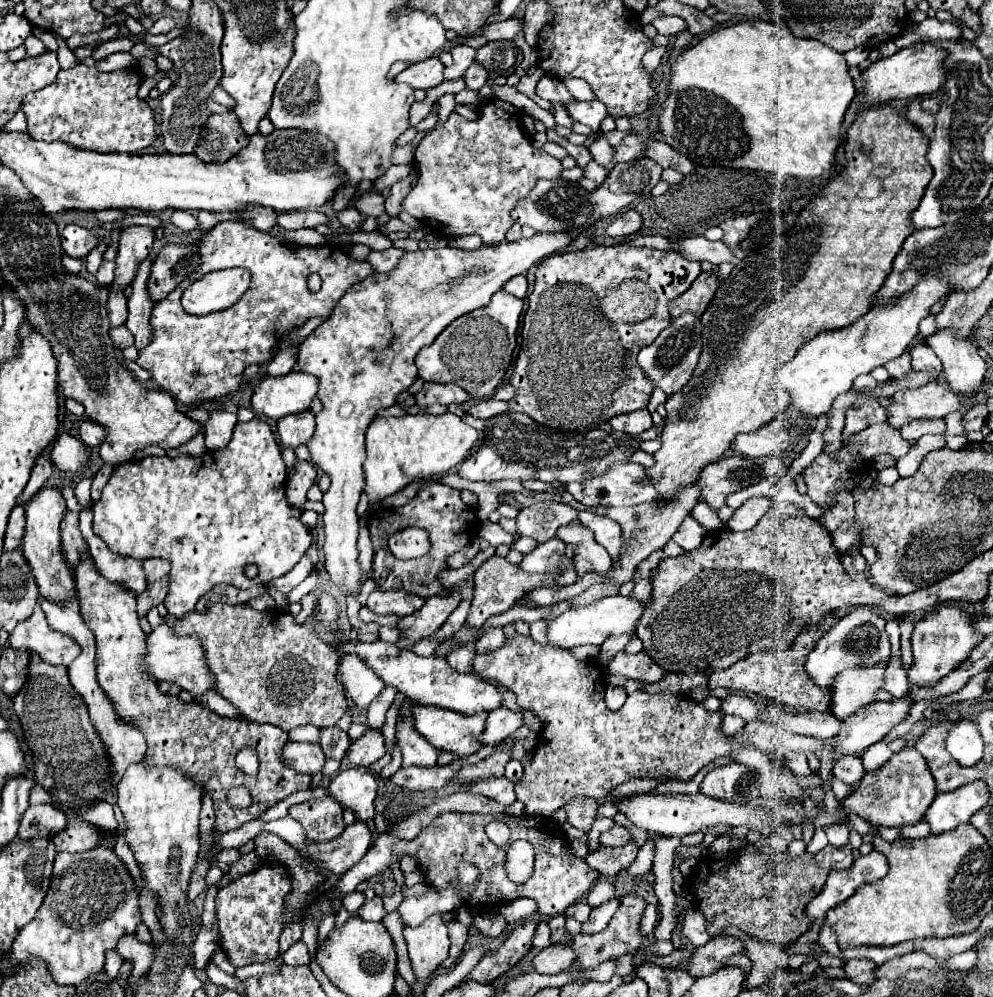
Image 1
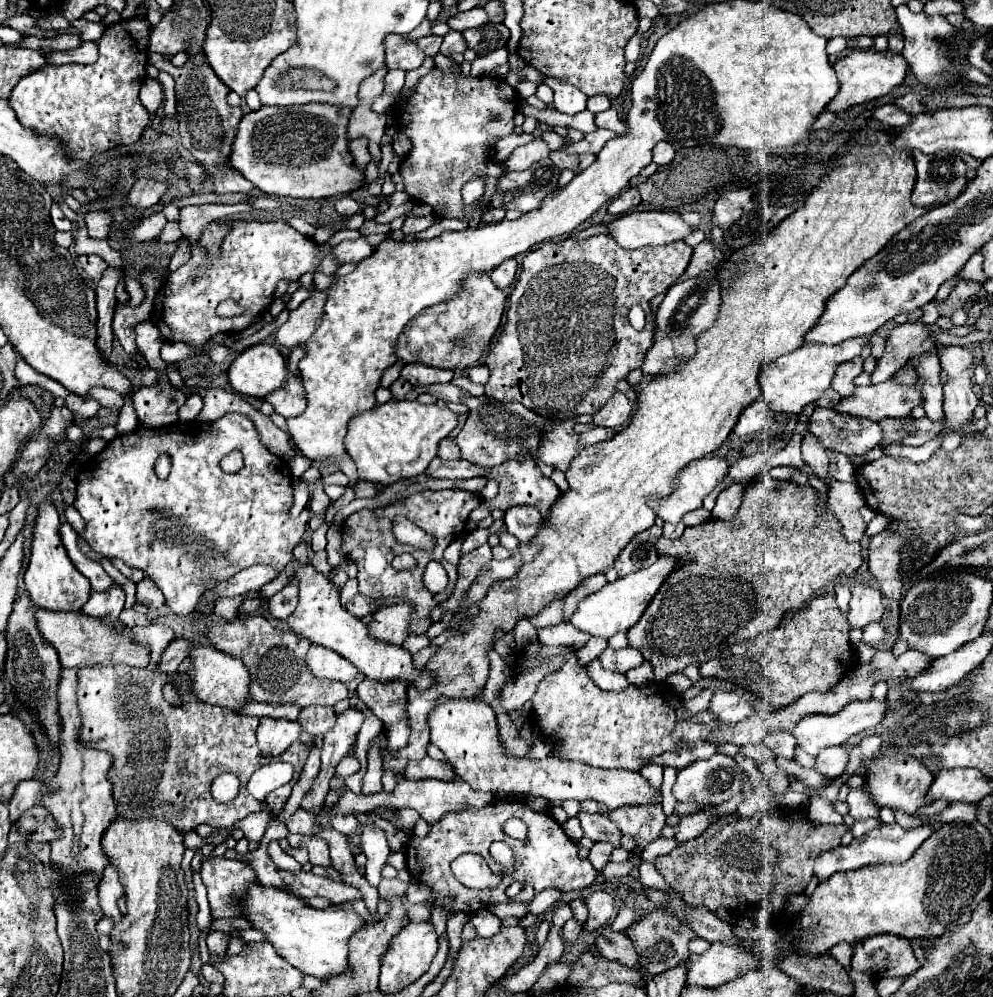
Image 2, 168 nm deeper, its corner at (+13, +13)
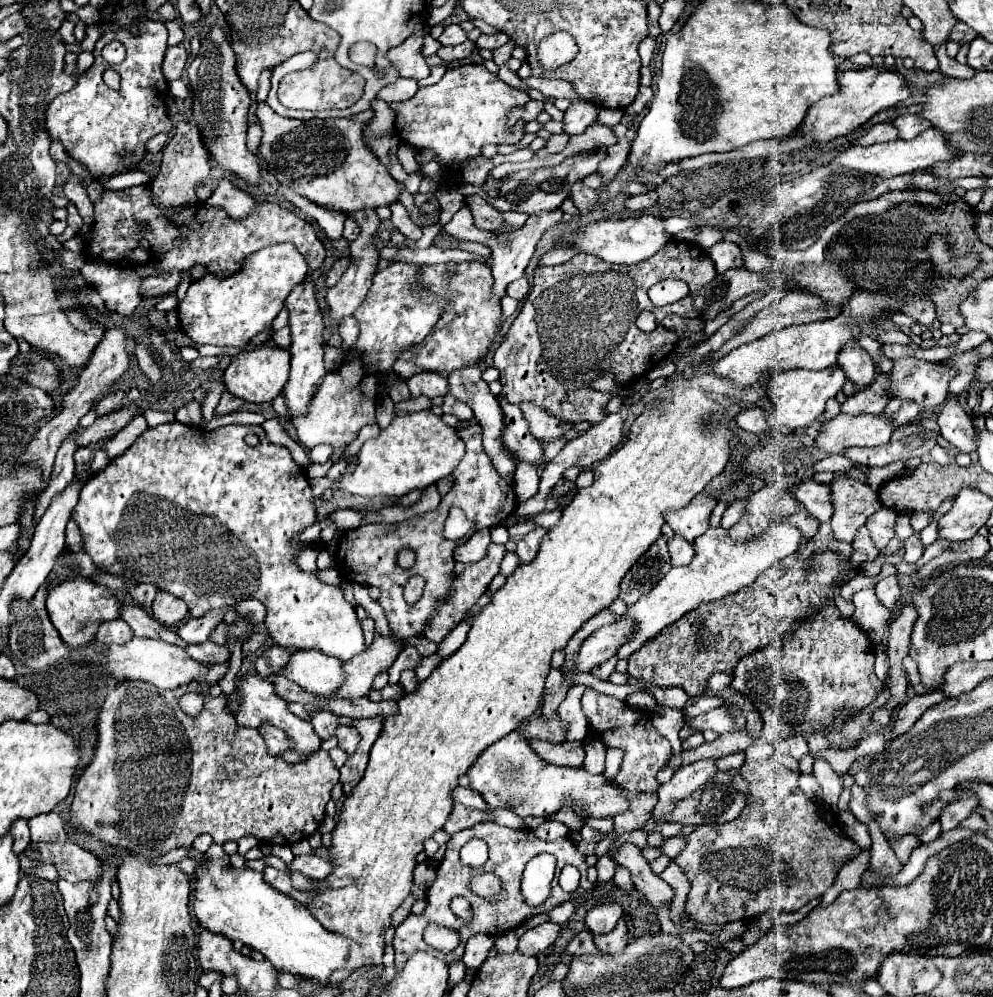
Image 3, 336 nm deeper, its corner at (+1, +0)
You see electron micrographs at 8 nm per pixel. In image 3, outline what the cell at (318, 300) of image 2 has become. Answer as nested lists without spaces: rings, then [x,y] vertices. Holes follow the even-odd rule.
[[[360,210],[360,212],[354,212],[352,214],[360,226],[360,234],[358,238],[352,242],[352,266],[344,272],[344,278],[334,286],[334,288],[328,288],[326,292],[326,304],[328,304],[328,318],[334,326],[334,330],[328,332],[327,344],[340,348],[342,346],[342,338],[338,334],[338,326],[340,322],[346,318],[346,316],[352,316],[354,310],[362,304],[362,300],[366,298],[370,286],[372,286],[372,278],[376,274],[376,264],[378,264],[378,250],[372,248],[372,240],[376,238],[376,232],[378,232],[378,226],[380,226],[380,218],[374,210]]]

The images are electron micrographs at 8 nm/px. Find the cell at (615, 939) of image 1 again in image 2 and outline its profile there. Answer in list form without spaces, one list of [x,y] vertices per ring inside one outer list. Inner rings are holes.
[[[594,891],[586,897],[586,907],[588,907],[588,921],[584,927],[584,933],[592,933],[612,919],[614,913],[614,899],[604,893],[604,891]]]

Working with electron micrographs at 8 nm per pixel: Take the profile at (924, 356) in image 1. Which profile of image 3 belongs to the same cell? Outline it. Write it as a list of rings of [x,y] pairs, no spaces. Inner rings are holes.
[[[946,398],[946,402],[940,406],[940,412],[938,412],[936,422],[940,426],[940,434],[950,444],[954,444],[958,450],[962,450],[966,454],[970,454],[970,452],[976,450],[974,428],[972,428],[970,416],[962,408],[962,402],[960,400]]]

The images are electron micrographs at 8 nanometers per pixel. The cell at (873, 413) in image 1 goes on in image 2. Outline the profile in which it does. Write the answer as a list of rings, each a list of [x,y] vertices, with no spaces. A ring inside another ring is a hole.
[[[854,357],[852,361],[846,361],[838,365],[832,389],[836,389],[842,397],[848,397],[848,393],[854,393],[854,373],[862,373],[862,357]]]

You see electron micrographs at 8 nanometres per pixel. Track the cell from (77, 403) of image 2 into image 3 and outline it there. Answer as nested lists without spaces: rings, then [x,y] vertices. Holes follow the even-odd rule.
[[[110,392],[108,396],[104,396],[104,398],[96,404],[96,408],[94,408],[96,414],[98,414],[98,416],[106,416],[106,414],[118,410],[122,398],[124,398],[124,392]]]

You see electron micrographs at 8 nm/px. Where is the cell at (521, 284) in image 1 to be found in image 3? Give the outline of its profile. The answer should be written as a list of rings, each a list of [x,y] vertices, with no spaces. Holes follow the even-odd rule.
[[[522,276],[522,278],[518,278],[518,280],[514,280],[510,286],[508,286],[508,290],[506,290],[506,294],[508,296],[512,296],[514,300],[524,300],[526,298],[526,294],[528,294],[528,280],[526,280],[526,276]]]

